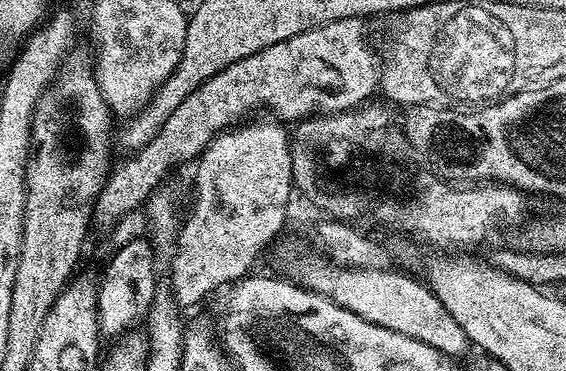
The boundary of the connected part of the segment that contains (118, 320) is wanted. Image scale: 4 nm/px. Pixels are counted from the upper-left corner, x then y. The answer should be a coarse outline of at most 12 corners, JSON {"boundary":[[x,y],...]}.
{"boundary":[[153,248],[106,260],[95,308],[104,336],[140,326],[155,296]]}

